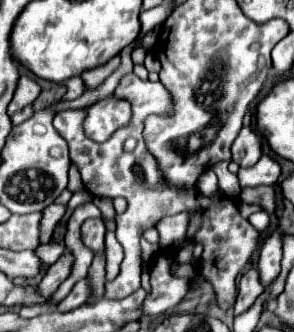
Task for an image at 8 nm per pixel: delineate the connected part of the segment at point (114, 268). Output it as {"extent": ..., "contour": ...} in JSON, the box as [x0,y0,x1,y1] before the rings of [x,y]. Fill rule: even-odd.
{"extent":[105,231,123,281],"contour":[[[107,231],[105,247],[107,247],[107,281],[113,281],[117,277],[119,265],[123,261],[123,247],[115,239],[115,231]]]}

